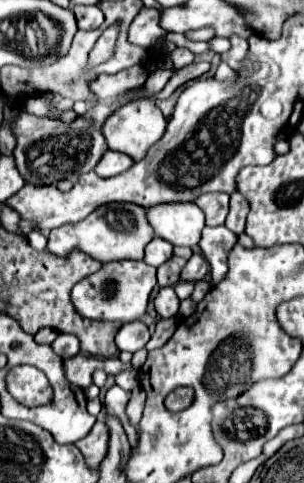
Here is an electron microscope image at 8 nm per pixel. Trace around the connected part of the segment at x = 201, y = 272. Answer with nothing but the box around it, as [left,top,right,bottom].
[181,253,209,283]

